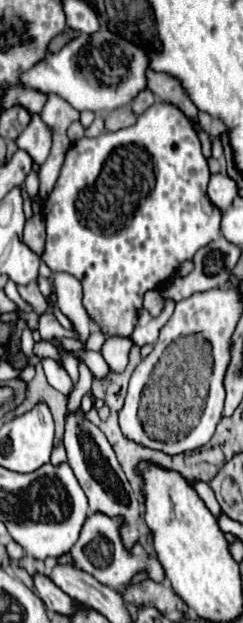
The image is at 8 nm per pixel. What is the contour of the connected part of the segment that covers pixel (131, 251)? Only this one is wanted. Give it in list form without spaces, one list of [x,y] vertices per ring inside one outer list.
[[[156,101],[154,105],[150,105],[142,115],[138,115],[136,123],[130,125],[128,129],[118,129],[116,133],[102,133],[98,137],[82,137],[78,141],[72,143],[66,161],[62,165],[60,177],[52,189],[52,193],[46,197],[44,201],[44,221],[46,221],[46,251],[42,255],[42,261],[56,273],[56,271],[64,271],[74,275],[82,287],[84,287],[84,307],[92,319],[92,323],[96,323],[100,329],[110,331],[110,335],[118,335],[118,337],[128,337],[134,331],[134,325],[138,321],[138,309],[142,305],[142,297],[148,289],[156,289],[160,281],[170,279],[170,275],[178,269],[178,265],[186,259],[192,259],[192,255],[208,245],[212,239],[216,239],[220,235],[220,211],[208,201],[206,195],[206,185],[210,179],[210,171],[208,171],[208,163],[202,155],[200,149],[200,139],[194,133],[192,123],[184,117],[184,113],[180,113],[180,109],[176,109],[174,105]]]

